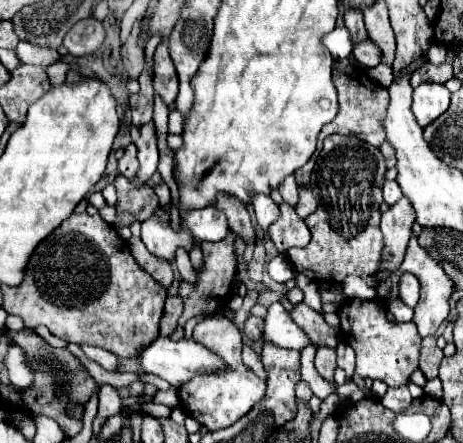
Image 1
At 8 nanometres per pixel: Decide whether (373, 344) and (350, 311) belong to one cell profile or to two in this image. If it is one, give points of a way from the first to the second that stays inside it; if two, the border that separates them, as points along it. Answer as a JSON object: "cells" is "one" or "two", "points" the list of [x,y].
{"cells":"one","points":[[371,344]]}

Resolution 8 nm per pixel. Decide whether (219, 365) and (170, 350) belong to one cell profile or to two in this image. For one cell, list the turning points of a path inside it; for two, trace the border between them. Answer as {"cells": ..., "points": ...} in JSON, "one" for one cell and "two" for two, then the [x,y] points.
{"cells":"one","points":[[170,351]]}

